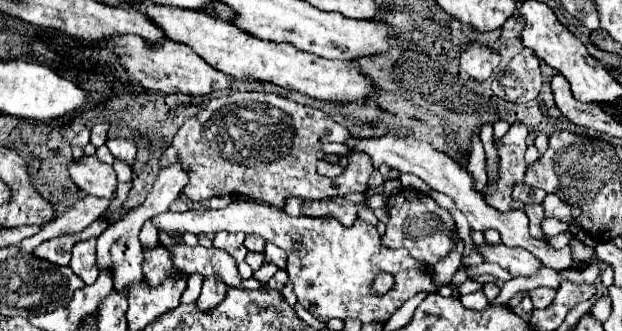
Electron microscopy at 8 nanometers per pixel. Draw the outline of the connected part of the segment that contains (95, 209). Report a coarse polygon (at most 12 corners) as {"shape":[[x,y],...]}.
{"shape":[[82,197],[18,249],[32,253],[44,239],[80,233],[112,199]]}

